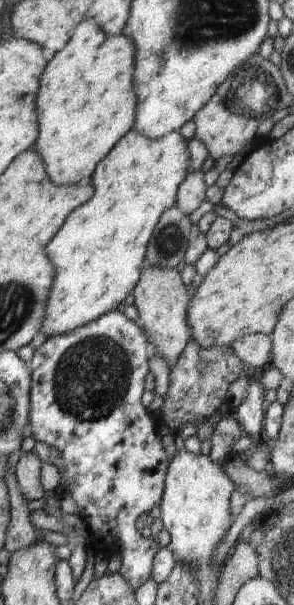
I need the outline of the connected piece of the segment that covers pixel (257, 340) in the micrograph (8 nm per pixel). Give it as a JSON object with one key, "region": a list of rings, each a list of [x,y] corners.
{"region":[[[249,334],[231,342],[230,348],[235,356],[241,358],[247,366],[253,366],[258,372],[270,365],[272,343],[269,336]]]}

